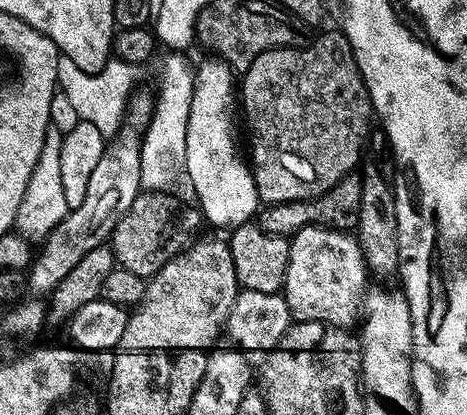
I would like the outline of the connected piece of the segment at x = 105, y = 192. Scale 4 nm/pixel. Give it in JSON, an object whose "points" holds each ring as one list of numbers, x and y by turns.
{"points":[[135,93,126,107,125,121,118,135,107,145,98,165,94,167,86,193,84,203,71,210,52,232,43,239,39,254,33,257,27,271,27,291,36,298,42,298,59,286,72,268,92,249,107,245,114,235,117,224,132,206,133,200,141,193,141,160,139,141,140,135,150,122,154,110,155,99,148,93]]}

